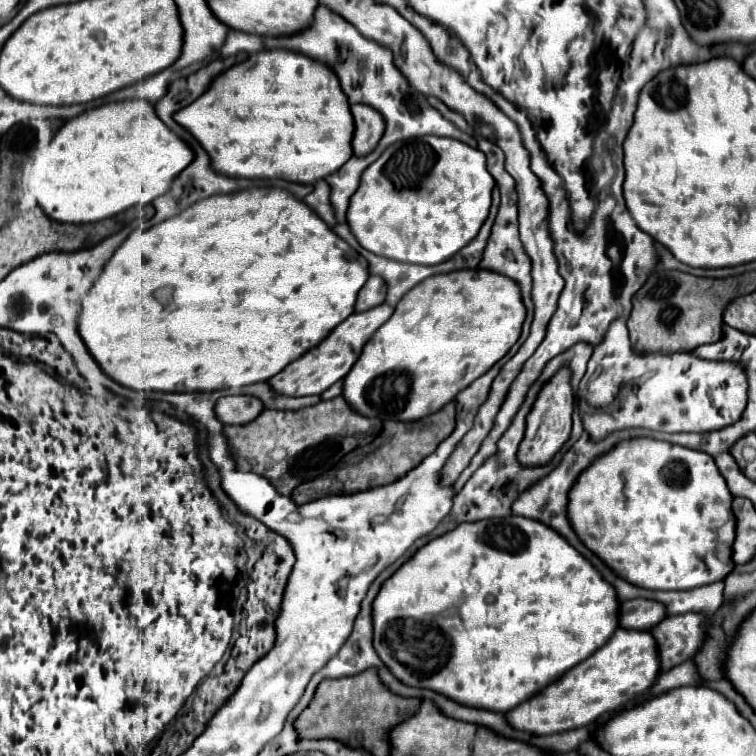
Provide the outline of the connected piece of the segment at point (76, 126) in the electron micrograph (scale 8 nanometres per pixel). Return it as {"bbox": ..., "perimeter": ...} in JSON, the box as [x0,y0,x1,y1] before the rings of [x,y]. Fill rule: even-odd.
{"bbox":[21,99,193,223],"perimeter":[[[141,99],[107,103],[67,121],[53,141],[23,165],[21,187],[31,191],[41,211],[59,223],[95,223],[113,217],[131,205],[149,205],[159,195],[167,193],[173,179],[193,161],[193,151],[167,129],[155,115],[151,103]]]}

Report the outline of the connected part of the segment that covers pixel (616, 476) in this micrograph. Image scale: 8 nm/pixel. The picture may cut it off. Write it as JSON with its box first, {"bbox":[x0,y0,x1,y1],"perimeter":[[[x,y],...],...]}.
{"bbox":[569,439,737,591],"perimeter":[[[629,439],[629,441],[623,441],[617,447],[613,447],[613,451],[609,451],[609,455],[601,455],[601,459],[597,459],[597,463],[593,463],[593,467],[589,467],[589,471],[585,471],[585,475],[581,475],[581,479],[577,479],[577,487],[573,487],[573,495],[569,495],[569,519],[573,519],[573,525],[577,527],[581,541],[629,583],[645,587],[645,589],[663,589],[663,591],[693,589],[693,587],[709,585],[715,581],[723,581],[735,567],[731,561],[731,555],[733,555],[737,519],[731,511],[731,503],[733,503],[733,495],[731,495],[729,487],[725,485],[723,475],[717,471],[717,465],[711,455],[683,447],[683,445],[673,445],[667,441]]]}

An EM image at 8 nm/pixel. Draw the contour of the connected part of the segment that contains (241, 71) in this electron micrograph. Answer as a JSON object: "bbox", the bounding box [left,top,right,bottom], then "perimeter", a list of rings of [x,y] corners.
{"bbox":[175,49,353,185],"perimeter":[[[287,49],[261,51],[261,65],[257,57],[229,67],[213,79],[209,89],[199,99],[177,111],[175,121],[201,143],[211,159],[211,167],[227,177],[279,177],[293,183],[313,185],[337,171],[353,155],[353,115],[337,75],[331,67],[325,67],[325,63],[317,63],[307,55]]]}

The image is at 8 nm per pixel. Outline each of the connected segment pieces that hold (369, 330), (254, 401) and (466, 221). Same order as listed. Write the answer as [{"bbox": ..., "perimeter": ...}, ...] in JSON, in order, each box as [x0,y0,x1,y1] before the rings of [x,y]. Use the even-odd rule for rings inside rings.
[{"bbox":[267,305,393,397],"perimeter":[[[379,305],[379,307],[373,307],[369,311],[349,315],[317,347],[309,349],[303,357],[289,363],[283,371],[273,375],[267,383],[271,385],[273,391],[277,391],[281,395],[287,395],[287,397],[321,395],[327,387],[331,387],[333,383],[337,383],[339,379],[343,379],[349,373],[353,363],[359,359],[361,349],[367,343],[367,339],[377,331],[377,327],[381,327],[391,317],[391,313],[393,313],[393,307]]]},{"bbox":[215,397,263,425],"perimeter":[[[221,397],[215,405],[215,415],[223,425],[251,423],[263,411],[263,403],[257,397]]]},{"bbox":[347,135,495,265],"perimeter":[[[433,135],[397,141],[361,175],[359,189],[347,209],[347,223],[359,245],[379,257],[411,265],[437,265],[451,259],[477,235],[491,207],[493,185],[495,181],[485,167],[485,155],[479,149]]]}]

